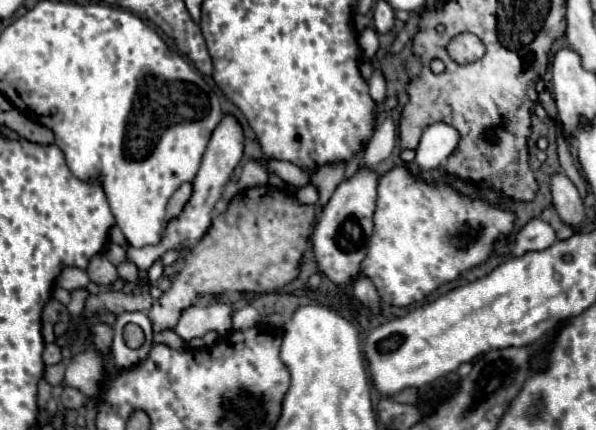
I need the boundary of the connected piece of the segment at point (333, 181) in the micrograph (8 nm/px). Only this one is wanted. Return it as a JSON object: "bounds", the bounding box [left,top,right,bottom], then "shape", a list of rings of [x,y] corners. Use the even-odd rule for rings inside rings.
{"bounds":[311,162,345,206],"shape":[[[331,162],[325,166],[319,166],[313,174],[311,174],[311,182],[319,188],[319,202],[321,206],[327,204],[327,200],[331,198],[331,194],[335,192],[337,184],[345,178],[345,162]]]}

